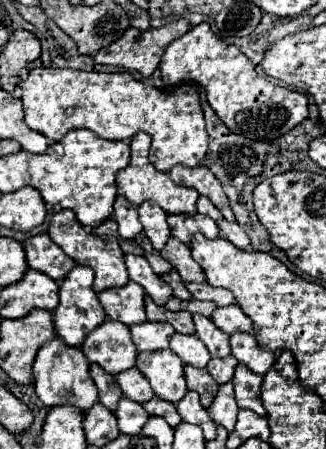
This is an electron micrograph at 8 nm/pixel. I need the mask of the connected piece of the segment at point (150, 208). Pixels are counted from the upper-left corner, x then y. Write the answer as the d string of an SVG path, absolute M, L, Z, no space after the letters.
M153 202L141 204L137 208L137 212L139 212L139 220L143 224L143 230L145 230L147 238L151 240L153 248L161 250L167 244L169 236L171 236L169 224L167 224L167 214Z

